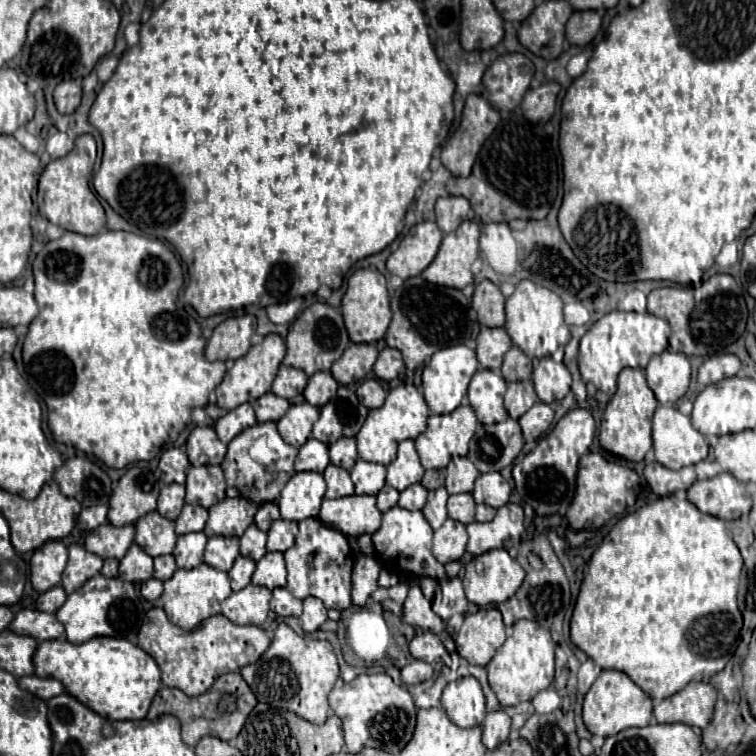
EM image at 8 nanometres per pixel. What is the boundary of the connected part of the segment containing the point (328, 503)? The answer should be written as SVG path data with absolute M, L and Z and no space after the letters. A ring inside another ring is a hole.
M349 495L345 499L323 499L319 519L345 535L373 535L381 527L383 513L375 505L375 497Z

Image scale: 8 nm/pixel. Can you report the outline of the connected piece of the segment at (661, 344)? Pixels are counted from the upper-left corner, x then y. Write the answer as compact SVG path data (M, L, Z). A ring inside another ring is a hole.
M611 311L591 325L581 337L579 371L585 383L593 383L599 391L613 395L617 391L617 375L625 367L645 369L653 355L659 355L669 345L669 323L651 313Z

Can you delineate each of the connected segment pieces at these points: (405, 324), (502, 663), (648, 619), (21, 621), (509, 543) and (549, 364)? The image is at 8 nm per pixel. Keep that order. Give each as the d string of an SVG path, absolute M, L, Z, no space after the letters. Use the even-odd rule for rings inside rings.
M421 277L407 279L403 287L399 287L391 297L393 321L387 329L385 341L389 347L395 347L403 353L405 365L409 369L415 369L423 365L435 351L465 343L469 339L471 335L469 309L471 301L459 289L433 285Z
M521 619L513 625L511 635L495 653L487 665L489 685L503 707L517 705L519 701L531 701L539 691L547 689L555 673L555 645L549 629L541 627L537 621Z
M677 495L661 497L653 503L643 505L639 511L629 513L623 519L619 519L613 525L613 529L605 535L599 549L593 553L593 557L589 561L589 571L587 571L583 583L581 583L577 605L575 605L575 611L573 611L571 641L581 651L585 651L595 661L597 667L627 673L653 701L667 699L667 697L675 695L677 691L681 691L689 681L709 681L731 659L731 653L737 645L737 637L739 637L739 631L741 631L741 625L743 625L743 617L737 609L737 585L739 585L741 569L743 569L743 557L741 557L735 541L727 533L727 525L725 525L723 519L713 517L709 513L701 513L693 503L689 503L687 499L679 499Z
M23 609L17 613L9 629L17 635L29 635L37 641L45 639L59 639L63 637L65 629L63 623L53 615L53 613L43 613L43 611L31 611Z
M507 503L497 509L497 515L489 523L469 523L469 543L467 551L471 555L481 555L491 549L511 549L521 541L525 531L523 507L517 503Z
M545 357L533 369L533 383L543 403L561 401L571 389L571 373L563 363L557 363L551 357Z

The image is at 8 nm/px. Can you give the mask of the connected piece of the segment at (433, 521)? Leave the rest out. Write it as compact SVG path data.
M445 487L429 491L429 499L427 499L427 505L423 507L423 515L433 529L439 529L447 519L447 499L449 499L449 493L445 491Z

